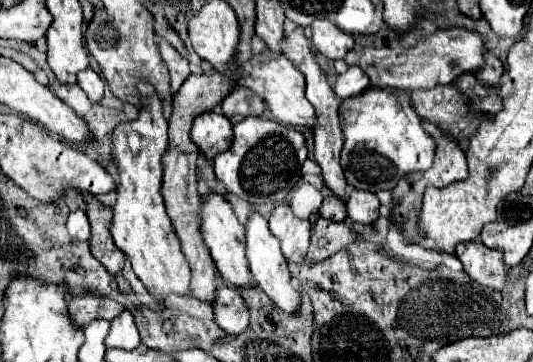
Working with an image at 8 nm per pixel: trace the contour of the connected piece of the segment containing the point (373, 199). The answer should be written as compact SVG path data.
M355 189L347 201L347 217L361 225L371 225L379 217L379 199L371 191Z

